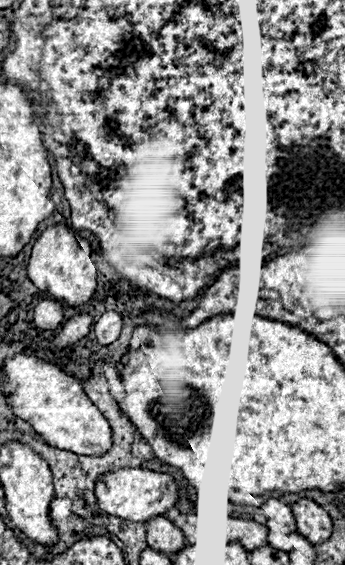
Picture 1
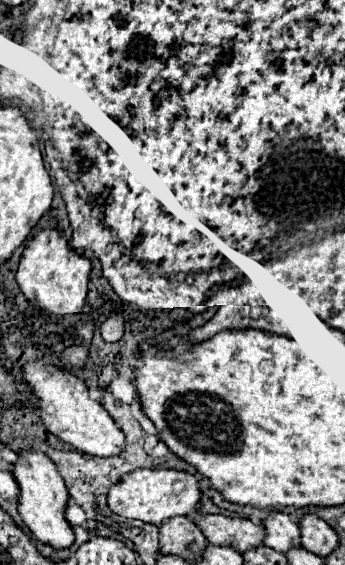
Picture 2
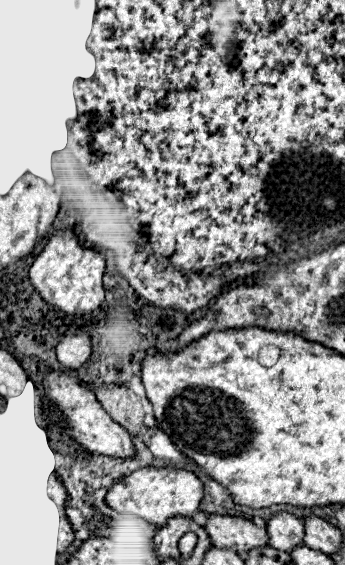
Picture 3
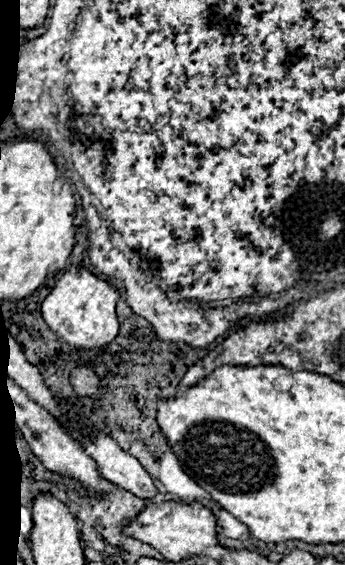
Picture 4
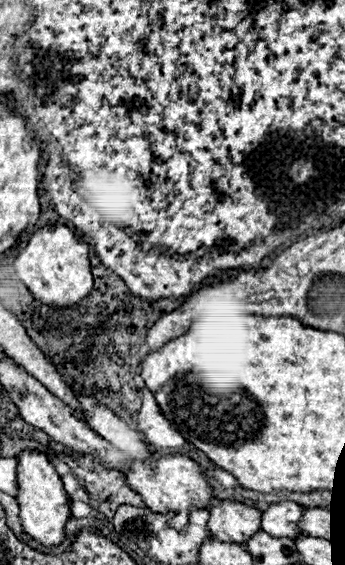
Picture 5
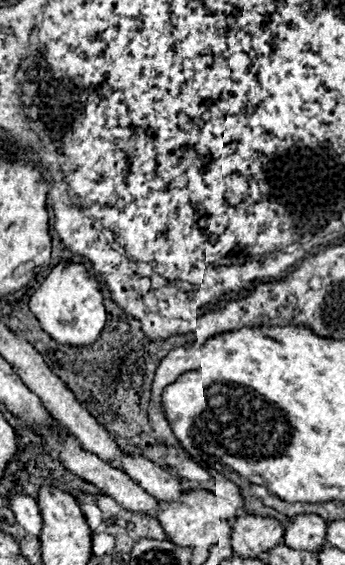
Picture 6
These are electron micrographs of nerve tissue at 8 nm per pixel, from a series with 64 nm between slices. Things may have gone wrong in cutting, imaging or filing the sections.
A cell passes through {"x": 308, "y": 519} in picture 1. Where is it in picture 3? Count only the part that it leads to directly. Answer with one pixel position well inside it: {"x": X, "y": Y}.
{"x": 319, "y": 535}

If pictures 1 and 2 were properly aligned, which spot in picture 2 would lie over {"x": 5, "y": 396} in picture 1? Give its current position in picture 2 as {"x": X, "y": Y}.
{"x": 13, "y": 397}

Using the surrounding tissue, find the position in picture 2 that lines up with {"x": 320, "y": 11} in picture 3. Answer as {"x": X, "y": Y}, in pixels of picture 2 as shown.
{"x": 319, "y": 3}

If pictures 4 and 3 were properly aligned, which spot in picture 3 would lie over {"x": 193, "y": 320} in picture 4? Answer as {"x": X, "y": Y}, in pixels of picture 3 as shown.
{"x": 180, "y": 289}

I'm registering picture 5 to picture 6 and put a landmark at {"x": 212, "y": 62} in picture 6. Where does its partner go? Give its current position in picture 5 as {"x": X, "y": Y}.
{"x": 199, "y": 31}

